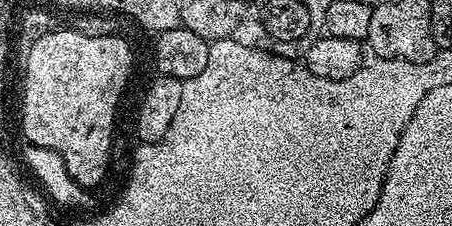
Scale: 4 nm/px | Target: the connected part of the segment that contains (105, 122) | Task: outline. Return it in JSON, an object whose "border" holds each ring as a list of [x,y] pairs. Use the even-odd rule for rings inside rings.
{"border":[[[57,28],[50,31],[49,34],[38,40],[35,49],[30,52],[30,61],[28,62],[28,91],[24,94],[25,116],[24,121],[28,126],[28,138],[35,138],[35,143],[42,148],[53,149],[65,162],[70,176],[78,185],[85,188],[95,188],[100,181],[108,174],[108,157],[112,154],[112,129],[116,126],[116,109],[120,106],[120,97],[124,94],[124,89],[128,86],[128,73],[132,70],[132,50],[126,43],[120,39],[120,36],[86,36],[81,32],[72,30],[61,30]]]}

